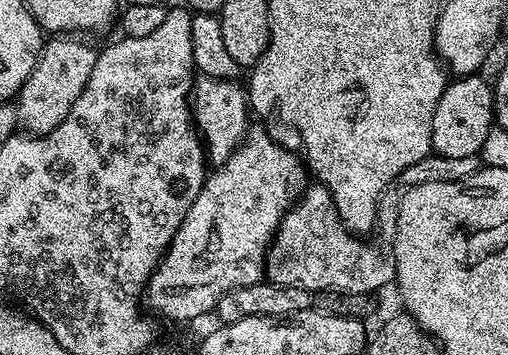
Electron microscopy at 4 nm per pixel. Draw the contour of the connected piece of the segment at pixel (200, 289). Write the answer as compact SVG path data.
M251 128L247 132L244 143L221 167L215 168L207 176L200 195L196 195L196 203L188 207L184 223L180 223L158 268L144 286L145 304L147 301L160 316L172 321L194 321L205 313L213 314L218 308L218 301L228 291L263 280L266 251L274 240L274 232L295 201L306 192L308 170L303 158L295 153L277 145L262 129Z

